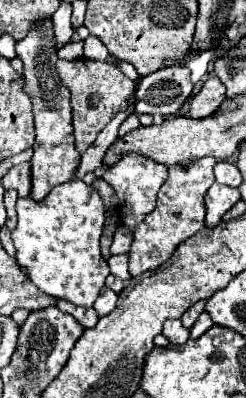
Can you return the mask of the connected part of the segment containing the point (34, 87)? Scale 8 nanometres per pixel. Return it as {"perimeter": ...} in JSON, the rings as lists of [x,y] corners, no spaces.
{"perimeter":[[[43,22],[35,30],[27,34],[21,42],[17,42],[17,56],[23,60],[25,68],[25,94],[29,94],[33,102],[33,116],[35,116],[35,144],[33,144],[33,158],[31,158],[31,198],[43,200],[51,188],[63,184],[73,178],[79,166],[79,152],[75,150],[73,138],[73,122],[71,122],[71,102],[69,90],[61,86],[61,80],[55,72],[57,52],[51,22]]]}

